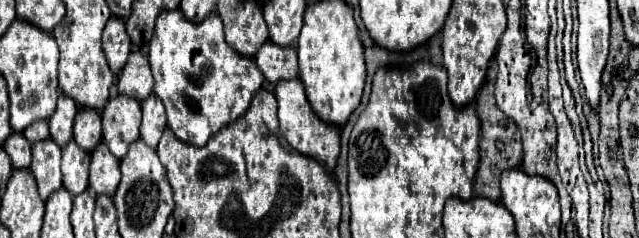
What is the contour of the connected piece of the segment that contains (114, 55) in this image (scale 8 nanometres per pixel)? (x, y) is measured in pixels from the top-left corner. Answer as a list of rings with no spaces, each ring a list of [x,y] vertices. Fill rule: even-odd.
[[[112,16],[106,22],[104,34],[102,34],[102,50],[106,54],[106,60],[112,72],[118,74],[130,52],[130,36],[126,32],[126,24],[122,18]]]

